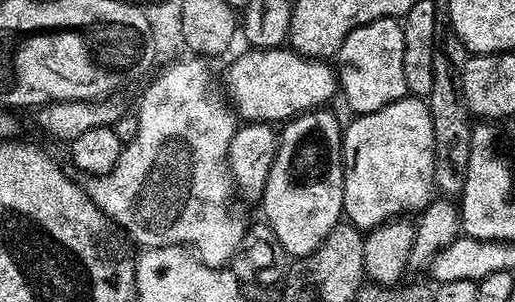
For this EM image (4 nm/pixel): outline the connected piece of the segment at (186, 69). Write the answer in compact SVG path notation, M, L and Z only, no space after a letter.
M186 57L190 59L182 59L179 63L171 65L167 71L162 71L158 76L155 74L153 78L145 84L146 92L142 95L142 100L138 103L138 128L134 131L134 140L127 142L120 153L120 161L116 161L116 165L108 173L103 175L92 175L85 180L84 190L90 196L90 200L94 202L98 208L105 213L113 223L118 224L123 232L135 244L139 243L139 248L147 247L184 247L189 249L193 254L201 259L204 265L209 267L223 268L228 259L232 258L238 251L238 246L244 243L244 223L234 216L234 207L230 202L236 196L236 184L232 174L232 164L230 161L230 142L234 136L234 132L240 126L239 116L236 114L231 100L228 98L227 92L220 84L214 80L214 75L210 72L210 67L205 58L202 57Z

